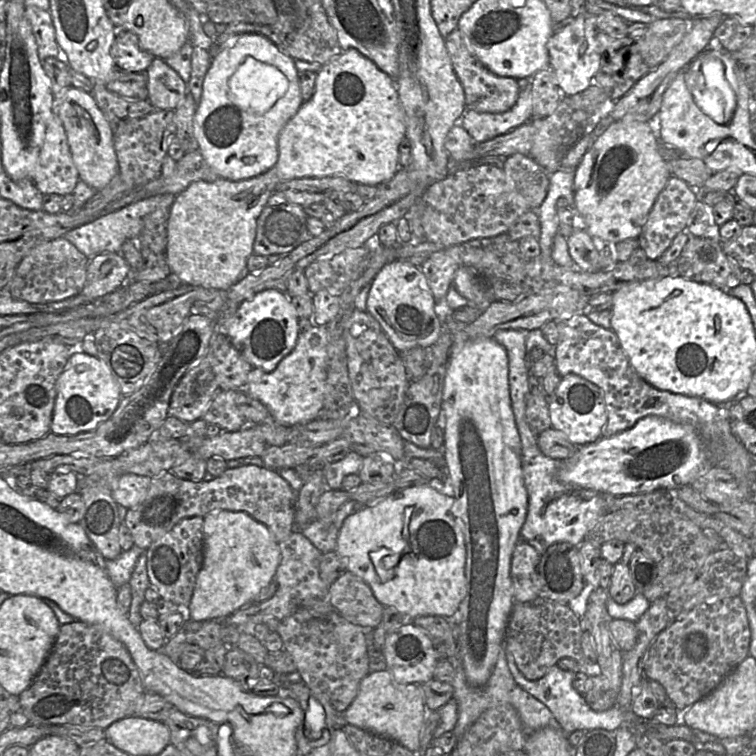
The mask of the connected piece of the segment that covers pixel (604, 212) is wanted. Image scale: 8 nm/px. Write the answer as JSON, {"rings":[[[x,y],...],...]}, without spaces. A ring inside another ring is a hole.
{"rings":[[[613,122],[575,169],[575,207],[584,218],[589,235],[612,244],[637,238],[670,176],[648,122]]]}

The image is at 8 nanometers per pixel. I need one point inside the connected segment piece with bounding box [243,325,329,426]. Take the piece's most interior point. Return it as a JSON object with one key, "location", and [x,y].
{"location":[293,392]}

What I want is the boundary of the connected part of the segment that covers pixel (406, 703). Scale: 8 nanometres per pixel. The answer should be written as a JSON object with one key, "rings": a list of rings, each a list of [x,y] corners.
{"rings":[[[386,669],[369,672],[360,682],[357,695],[343,712],[347,723],[391,739],[412,752],[420,748],[420,733],[425,716],[422,684],[400,684]]]}

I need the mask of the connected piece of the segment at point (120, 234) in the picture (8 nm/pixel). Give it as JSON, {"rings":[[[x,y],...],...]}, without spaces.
{"rings":[[[160,194],[134,203],[131,203],[117,211],[98,217],[97,219],[78,226],[63,237],[71,242],[87,258],[110,252],[119,252],[125,241],[137,239],[143,227],[143,219],[156,208],[171,208],[176,195]]]}

